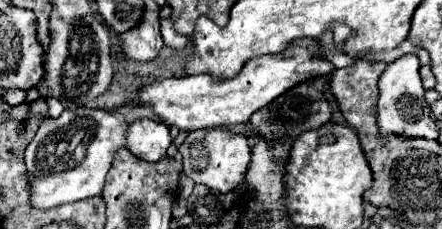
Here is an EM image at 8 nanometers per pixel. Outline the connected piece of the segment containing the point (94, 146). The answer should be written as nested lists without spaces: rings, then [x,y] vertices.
[[[98,108],[64,110],[58,118],[48,118],[26,148],[28,182],[32,186],[32,206],[54,208],[84,200],[102,192],[114,154],[126,146],[130,122],[120,112]]]

